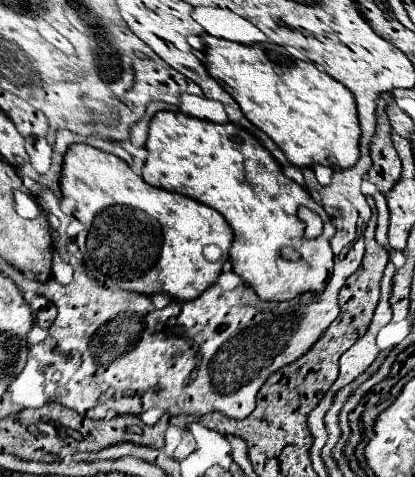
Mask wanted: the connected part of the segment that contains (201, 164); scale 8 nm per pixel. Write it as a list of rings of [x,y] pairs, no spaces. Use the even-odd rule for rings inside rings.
[[[158,112],[150,122],[148,142],[146,142],[148,158],[142,168],[144,182],[164,188],[168,192],[178,192],[188,198],[194,198],[214,210],[218,210],[226,222],[230,224],[234,232],[234,242],[230,248],[230,262],[238,276],[244,278],[248,286],[254,288],[260,300],[264,302],[282,302],[292,300],[296,296],[302,296],[306,292],[322,292],[326,288],[326,280],[332,272],[332,248],[330,238],[334,236],[334,226],[330,222],[330,216],[324,212],[324,208],[314,202],[308,190],[304,190],[294,180],[288,180],[274,160],[274,156],[246,130],[228,124],[214,124],[210,120],[200,120],[192,116],[184,116],[182,112]],[[298,206],[306,206],[314,212],[318,212],[324,220],[324,234],[304,242],[304,224],[296,218]],[[294,246],[300,252],[298,260],[284,260],[280,256],[280,248]]]

